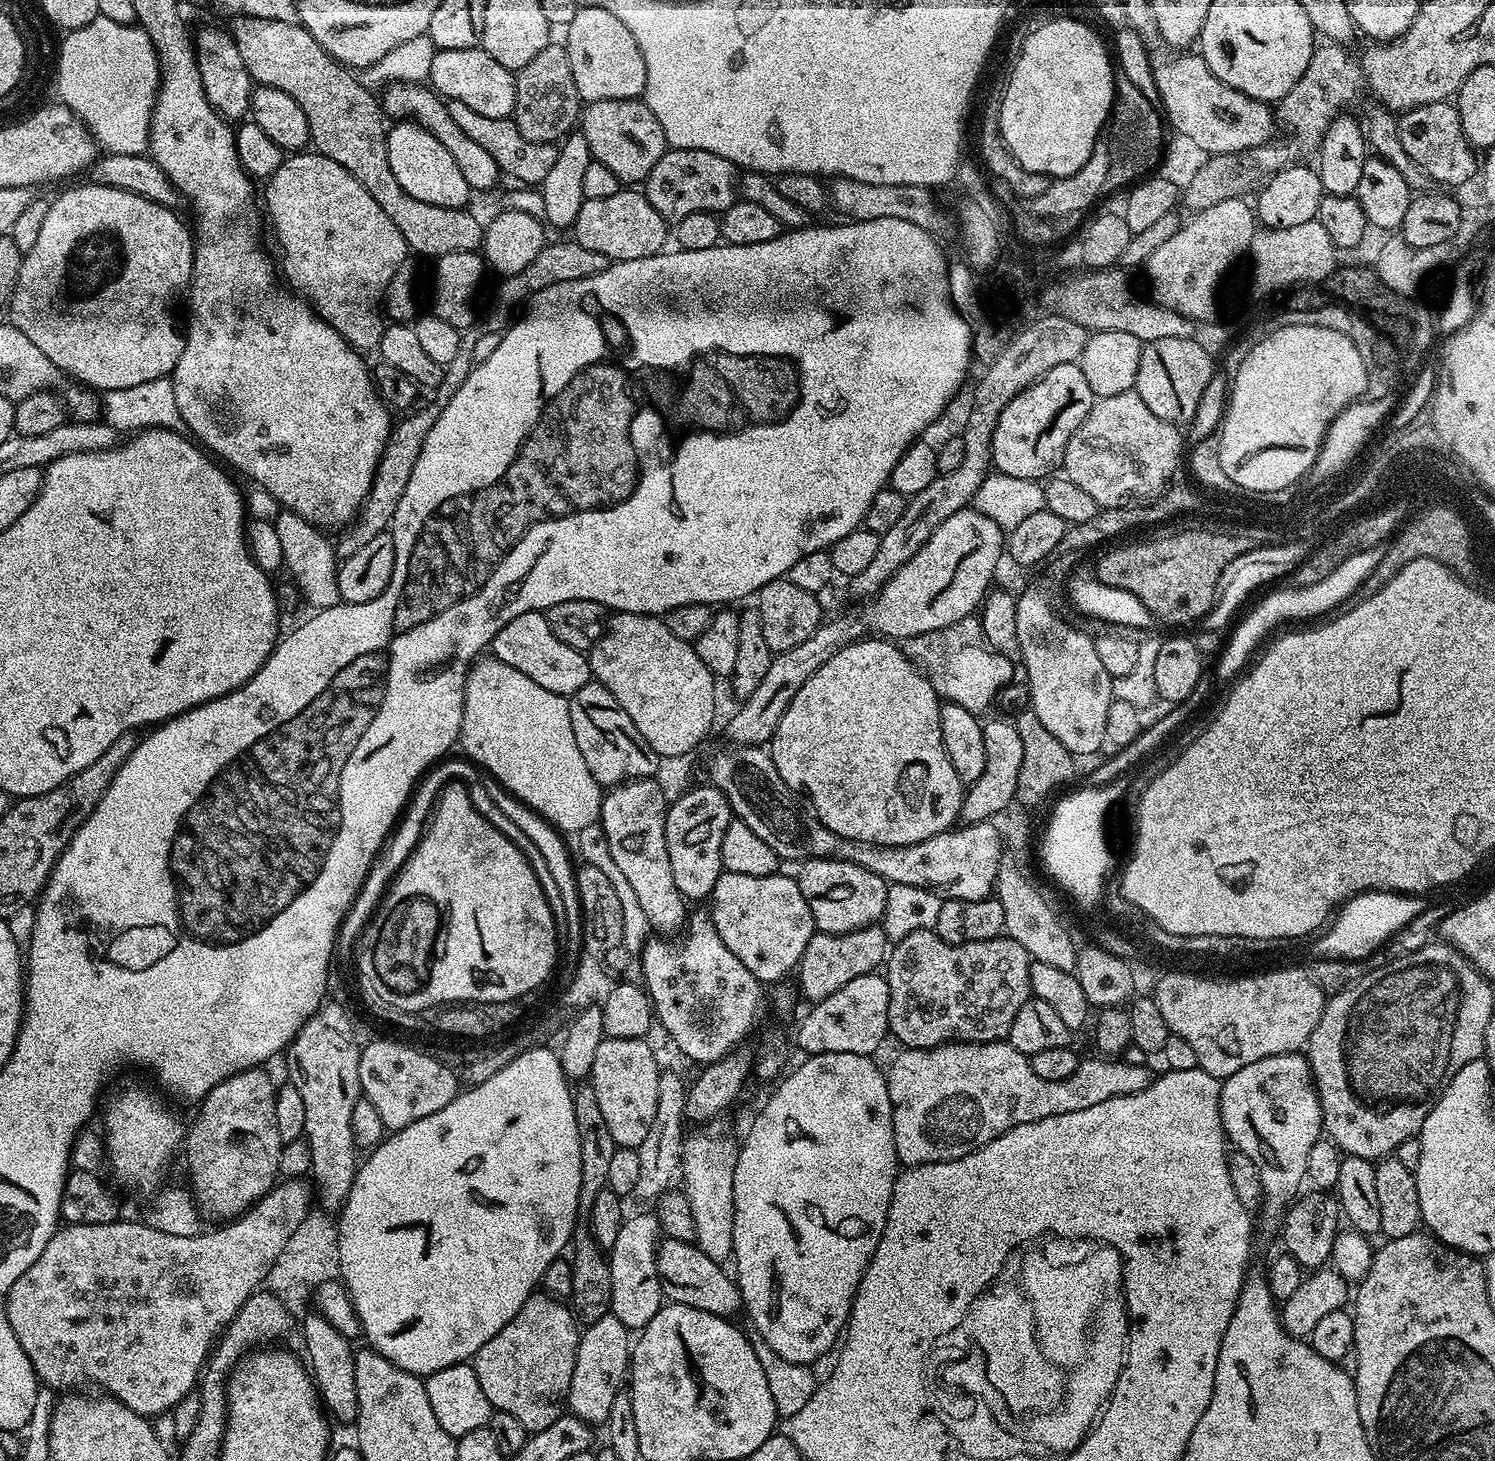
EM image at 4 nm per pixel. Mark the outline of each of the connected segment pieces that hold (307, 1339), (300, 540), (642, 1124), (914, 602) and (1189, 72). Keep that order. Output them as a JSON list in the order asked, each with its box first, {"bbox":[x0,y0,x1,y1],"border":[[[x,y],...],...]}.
[{"bbox":[302,1315,360,1426],"border":[[[305,1315],[302,1324],[304,1324],[304,1348],[308,1351],[306,1360],[310,1365],[310,1372],[314,1377],[318,1394],[322,1399],[323,1407],[333,1417],[336,1415],[342,1423],[348,1424],[348,1426],[355,1425],[360,1414],[360,1406],[358,1382],[356,1381],[356,1352],[354,1347],[352,1348],[353,1341],[339,1333],[324,1315],[313,1315]]]},{"bbox":[274,510,341,609],"border":[[[282,510],[274,518],[278,540],[282,545],[285,567],[289,568],[294,576],[303,596],[313,609],[332,608],[341,603],[340,591],[338,590],[337,574],[339,572],[338,557],[333,543],[325,536],[323,531],[311,525],[298,515]]]},{"bbox":[590,1036,662,1149],"border":[[[610,1036],[601,1040],[598,1050],[594,1050],[590,1083],[613,1142],[622,1148],[639,1149],[642,1138],[646,1138],[650,1126],[654,1126],[654,1114],[658,1110],[658,1078],[662,1065],[656,1061],[648,1042],[644,1038]]]},{"bbox":[864,506,1006,641],"border":[[[969,506],[950,514],[934,534],[906,562],[900,567],[870,602],[864,608],[864,624],[868,628],[873,628],[873,633],[884,638],[895,638],[897,641],[908,640],[911,636],[924,636],[929,634],[939,634],[944,628],[952,623],[958,622],[967,616],[973,615],[981,607],[982,601],[989,591],[988,583],[992,580],[992,575],[996,572],[996,563],[1000,556],[1006,552],[1006,532],[993,518],[987,517],[976,507]]]},{"bbox":[1151,51,1272,156],"border":[[[1163,51],[1151,53],[1152,69],[1160,91],[1163,115],[1176,132],[1187,134],[1197,146],[1202,146],[1204,152],[1214,156],[1236,154],[1265,143],[1264,128],[1272,124],[1269,105],[1265,101],[1250,98],[1219,80],[1199,54],[1188,56],[1192,54]]]}]

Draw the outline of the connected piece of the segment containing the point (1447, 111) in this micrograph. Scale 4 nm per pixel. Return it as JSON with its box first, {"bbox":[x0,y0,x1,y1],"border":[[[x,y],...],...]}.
{"bbox":[1398,100,1478,186],"border":[[[1438,100],[1433,104],[1422,104],[1407,109],[1398,121],[1406,154],[1421,168],[1429,181],[1437,180],[1440,184],[1457,186],[1471,181],[1477,175],[1478,156],[1464,136],[1460,109],[1455,103]]]}

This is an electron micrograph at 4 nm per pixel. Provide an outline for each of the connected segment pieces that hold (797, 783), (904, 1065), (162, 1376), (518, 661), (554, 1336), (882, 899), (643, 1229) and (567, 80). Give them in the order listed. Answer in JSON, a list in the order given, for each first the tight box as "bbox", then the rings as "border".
[{"bbox":[770,638,966,848],"border":[[[860,638],[847,644],[838,654],[834,654],[834,658],[830,658],[830,662],[822,665],[809,678],[806,686],[802,686],[802,690],[798,690],[798,694],[794,694],[786,714],[782,714],[782,722],[778,726],[776,735],[770,741],[770,755],[782,782],[786,782],[786,786],[792,789],[793,793],[799,794],[801,797],[808,796],[809,802],[812,803],[813,809],[811,808],[811,811],[816,819],[823,822],[831,832],[847,840],[856,840],[859,844],[869,844],[882,848],[901,848],[907,844],[922,842],[940,832],[949,831],[957,823],[960,807],[964,805],[966,788],[965,785],[960,783],[958,774],[944,749],[942,730],[940,729],[940,705],[942,700],[934,687],[933,681],[928,681],[900,653],[895,648],[895,646],[897,647],[895,643],[884,638],[872,639],[876,640]]]},{"bbox":[886,1042,1150,1166],"border":[[[945,1042],[937,1048],[904,1048],[892,1060],[892,1065],[886,1068],[888,1081],[888,1093],[892,1102],[892,1128],[896,1131],[896,1158],[908,1166],[918,1164],[937,1164],[947,1160],[960,1160],[963,1156],[969,1156],[971,1152],[977,1152],[982,1146],[986,1146],[994,1138],[1006,1134],[1014,1126],[1038,1122],[1042,1118],[1050,1118],[1058,1114],[1074,1114],[1074,1110],[1086,1110],[1089,1106],[1098,1106],[1098,1102],[1106,1102],[1110,1098],[1129,1096],[1147,1088],[1150,1083],[1148,1072],[1140,1064],[1127,1064],[1124,1058],[1104,1058],[1108,1060],[1081,1059],[1078,1070],[1070,1078],[1062,1082],[1046,1082],[1046,1078],[1038,1078],[1032,1069],[1032,1061],[1023,1056],[1018,1049],[1013,1048],[1008,1042]]]},{"bbox":[6,1179,314,1418],"border":[[[285,1179],[272,1187],[243,1216],[225,1223],[228,1224],[225,1228],[216,1228],[213,1232],[201,1231],[195,1236],[170,1234],[152,1228],[146,1222],[140,1221],[139,1224],[136,1220],[124,1220],[125,1218],[117,1218],[111,1224],[72,1222],[69,1223],[72,1224],[69,1228],[64,1228],[65,1226],[57,1227],[56,1233],[50,1238],[50,1242],[46,1242],[46,1250],[42,1250],[42,1254],[38,1254],[34,1266],[30,1266],[18,1278],[18,1282],[14,1282],[14,1286],[9,1290],[6,1297],[8,1321],[22,1346],[22,1350],[30,1358],[32,1368],[36,1372],[37,1381],[41,1385],[49,1384],[52,1388],[60,1388],[63,1384],[70,1383],[72,1376],[85,1376],[86,1379],[101,1384],[108,1391],[105,1393],[111,1399],[122,1402],[130,1410],[134,1410],[139,1416],[145,1418],[153,1418],[152,1416],[158,1415],[159,1412],[166,1410],[168,1412],[176,1408],[180,1400],[186,1398],[197,1387],[202,1375],[202,1367],[210,1355],[214,1339],[221,1333],[228,1321],[236,1315],[236,1311],[252,1297],[252,1293],[265,1283],[272,1263],[278,1258],[278,1254],[281,1254],[282,1250],[285,1249],[290,1236],[302,1226],[304,1220],[313,1211],[314,1192],[311,1187],[308,1189],[304,1183],[303,1179]]]},{"bbox":[490,610,593,698],"border":[[[540,610],[523,612],[518,614],[518,618],[506,622],[506,626],[502,626],[502,630],[498,630],[492,639],[490,652],[495,659],[506,662],[506,666],[514,666],[514,670],[522,670],[526,678],[534,678],[538,686],[559,696],[571,698],[593,679],[587,655],[579,648],[566,646],[566,642],[562,642],[562,638],[550,630],[547,615]]]},{"bbox":[474,1290,580,1433],"border":[[[544,1290],[529,1296],[518,1314],[514,1314],[514,1318],[510,1318],[510,1322],[502,1326],[502,1330],[498,1330],[494,1338],[490,1338],[490,1342],[483,1344],[474,1357],[478,1382],[482,1382],[482,1390],[493,1409],[514,1414],[514,1418],[518,1418],[518,1422],[522,1422],[522,1426],[526,1426],[529,1433],[549,1428],[561,1416],[565,1407],[576,1361],[576,1345],[579,1344],[580,1338],[577,1317],[563,1299],[556,1299]]]},{"bbox":[798,858,889,936],"border":[[[809,858],[799,868],[798,883],[802,898],[806,898],[812,911],[813,925],[821,933],[842,936],[846,932],[859,932],[875,925],[883,917],[889,885],[881,876],[858,864],[851,864],[849,860],[835,858]]]},{"bbox":[610,1215,665,1330],"border":[[[655,1215],[632,1216],[623,1221],[610,1249],[610,1286],[612,1287],[611,1315],[618,1318],[630,1330],[643,1330],[658,1314],[665,1299],[660,1283],[656,1250],[662,1239],[662,1227]]]},{"bbox":[514,42,582,144],"border":[[[549,42],[545,48],[538,50],[526,66],[522,66],[515,73],[516,78],[516,110],[514,119],[518,130],[530,142],[542,142],[543,144],[556,144],[563,141],[569,132],[577,127],[582,101],[578,94],[578,86],[574,82],[574,70],[570,70],[570,54],[563,43]]]}]

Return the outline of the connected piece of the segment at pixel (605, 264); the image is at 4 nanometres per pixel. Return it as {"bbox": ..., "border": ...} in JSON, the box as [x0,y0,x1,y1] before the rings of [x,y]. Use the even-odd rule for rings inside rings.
{"bbox":[390,240,610,440],"border":[[[569,240],[569,242],[556,242],[546,244],[534,258],[534,262],[526,270],[517,275],[507,276],[500,283],[498,290],[498,304],[490,311],[480,326],[474,326],[463,331],[460,336],[458,351],[454,354],[453,361],[444,366],[444,374],[440,384],[434,389],[432,400],[418,412],[409,413],[408,417],[400,420],[390,432],[391,436],[400,436],[404,432],[404,440],[425,440],[435,422],[441,417],[442,410],[449,405],[450,400],[465,382],[466,378],[475,367],[473,358],[475,343],[481,338],[482,332],[503,333],[507,331],[512,322],[512,310],[524,303],[530,296],[535,297],[552,285],[558,285],[566,281],[590,278],[594,274],[602,274],[610,267],[610,261],[606,254],[594,254],[594,250],[586,250],[586,246]],[[416,412],[416,413],[415,413]]]}

